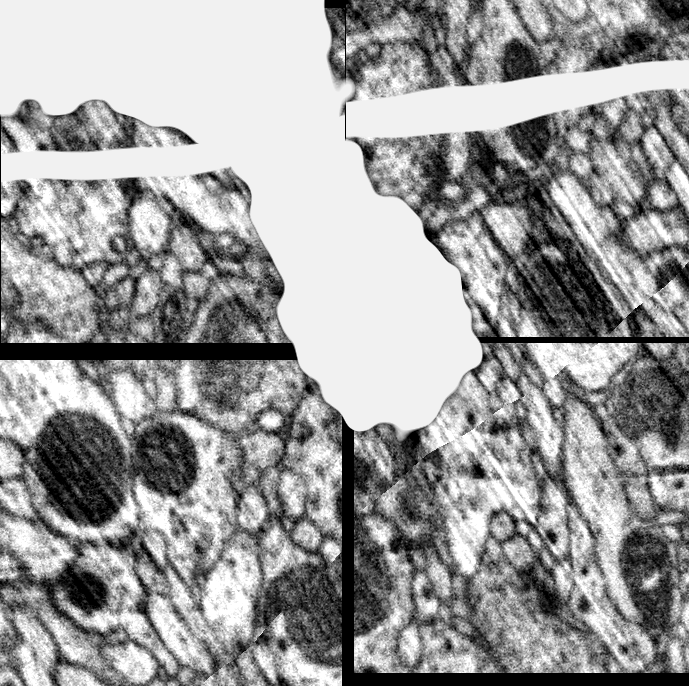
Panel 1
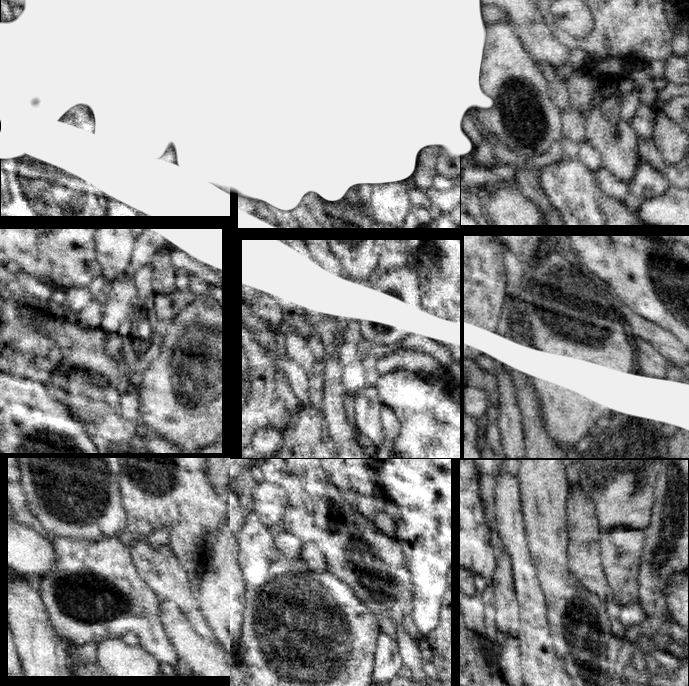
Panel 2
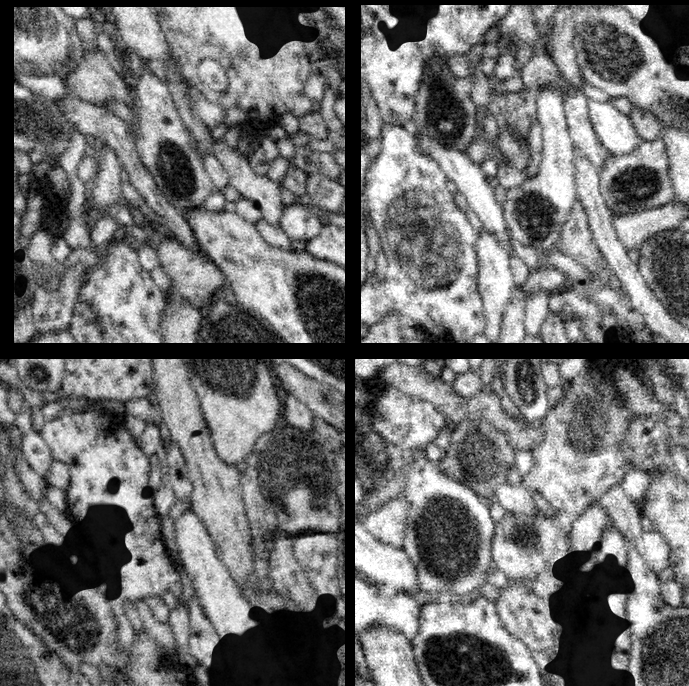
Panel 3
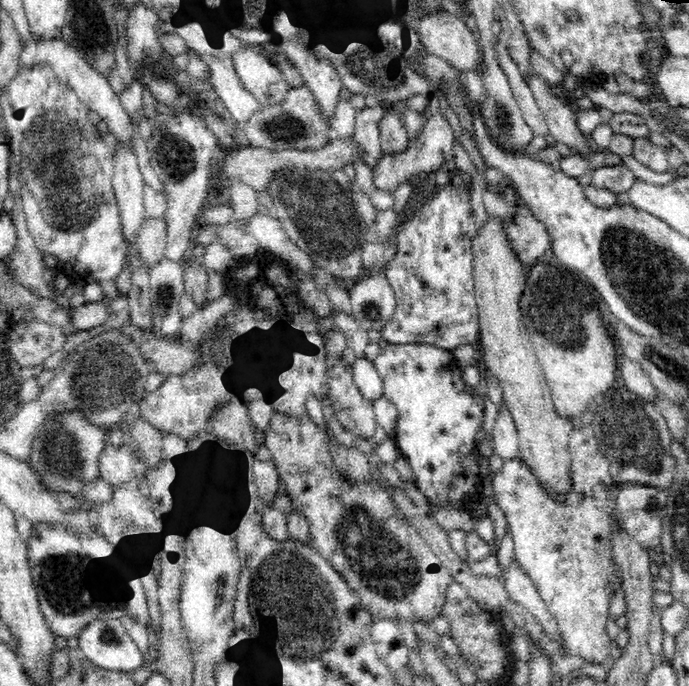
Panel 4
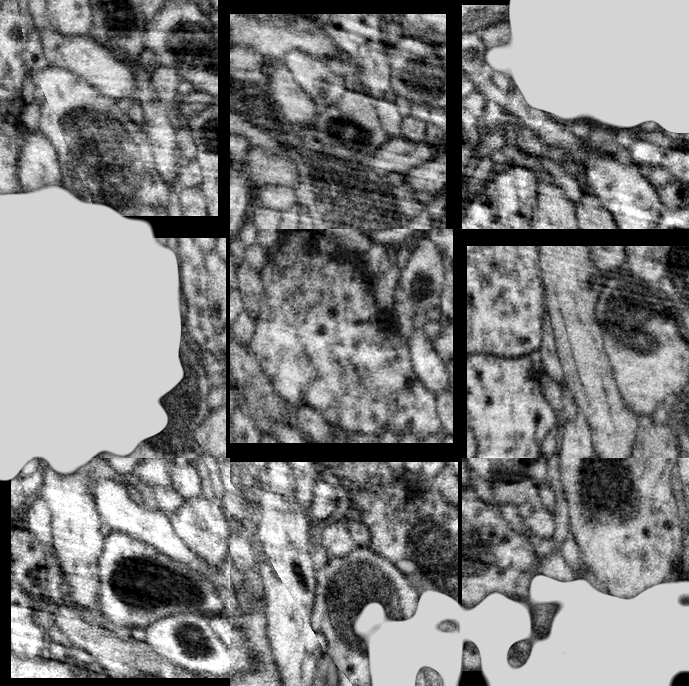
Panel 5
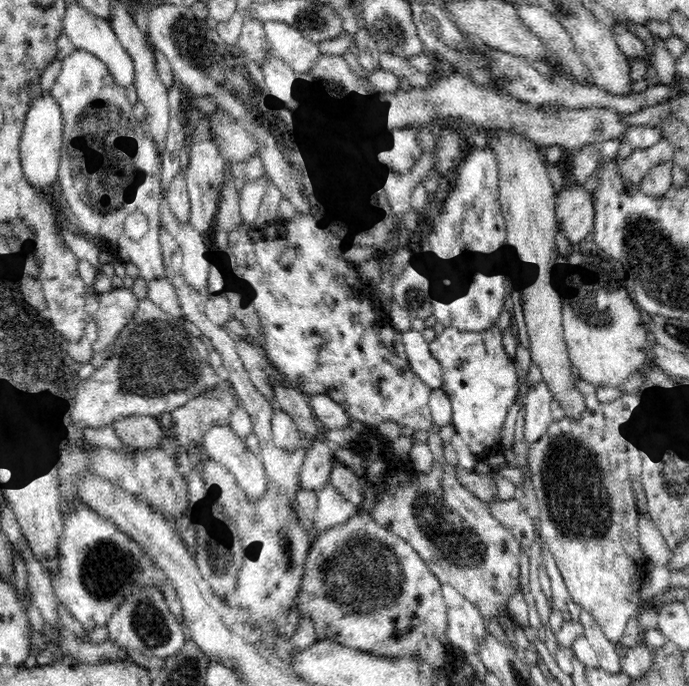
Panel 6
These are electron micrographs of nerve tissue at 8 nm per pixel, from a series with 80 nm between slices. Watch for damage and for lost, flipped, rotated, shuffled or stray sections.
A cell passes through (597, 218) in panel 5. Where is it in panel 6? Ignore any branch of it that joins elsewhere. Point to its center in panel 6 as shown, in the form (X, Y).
(576, 210)

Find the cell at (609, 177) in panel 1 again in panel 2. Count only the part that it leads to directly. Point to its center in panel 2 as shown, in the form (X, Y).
(619, 146)

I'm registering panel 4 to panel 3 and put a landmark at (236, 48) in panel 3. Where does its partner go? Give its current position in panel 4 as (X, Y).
(569, 13)

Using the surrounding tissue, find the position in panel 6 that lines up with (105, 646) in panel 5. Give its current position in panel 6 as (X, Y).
(81, 651)

